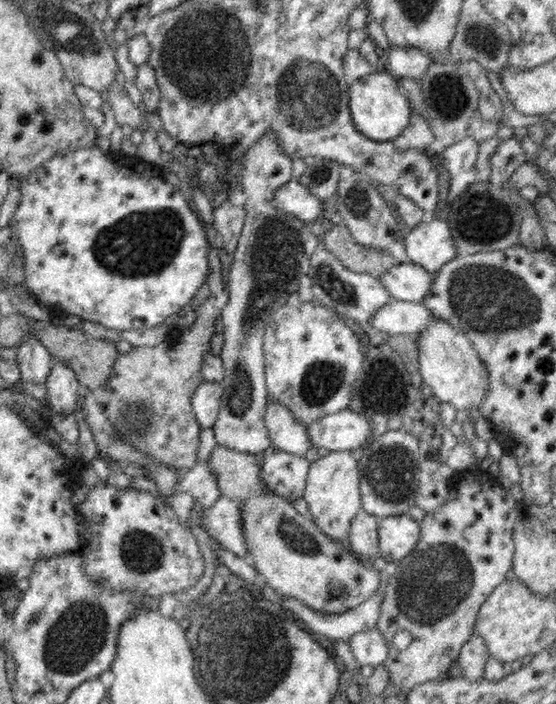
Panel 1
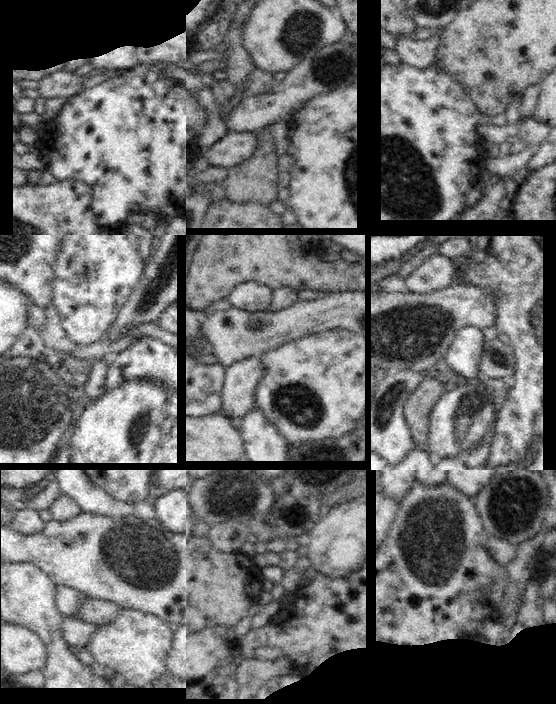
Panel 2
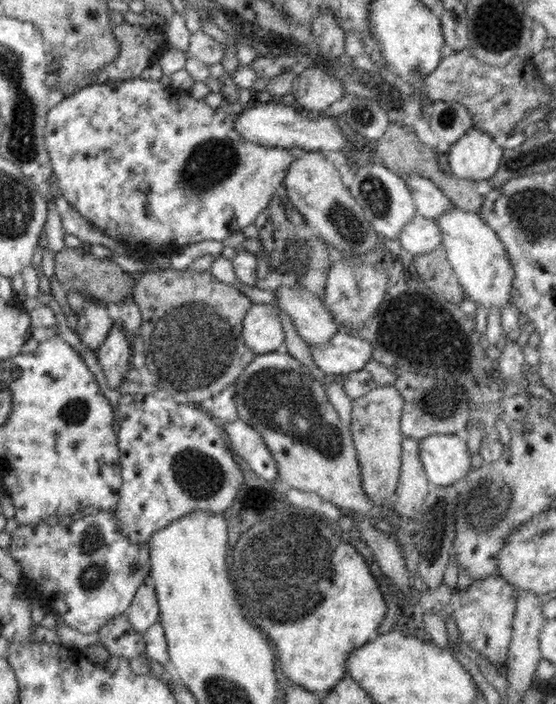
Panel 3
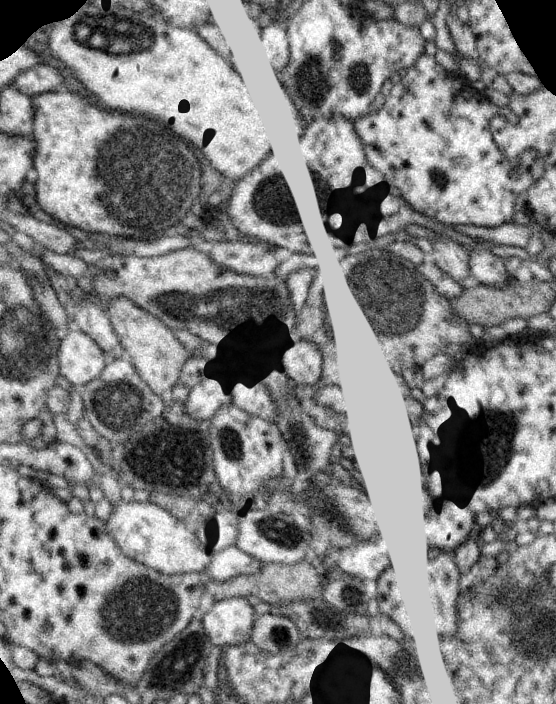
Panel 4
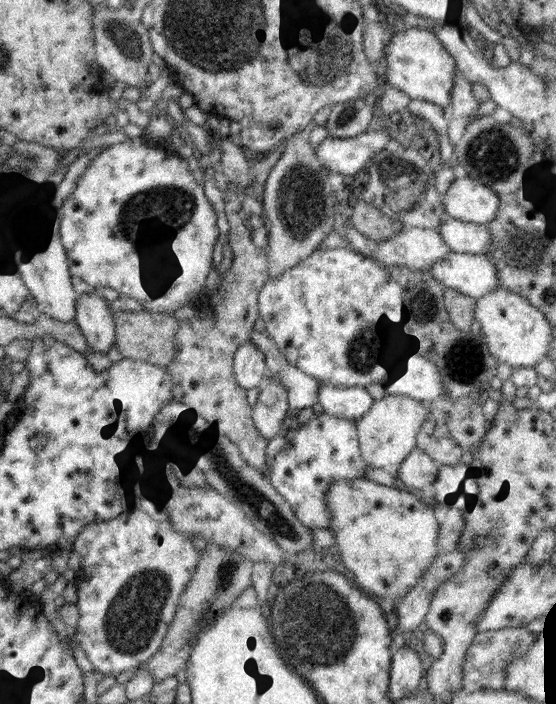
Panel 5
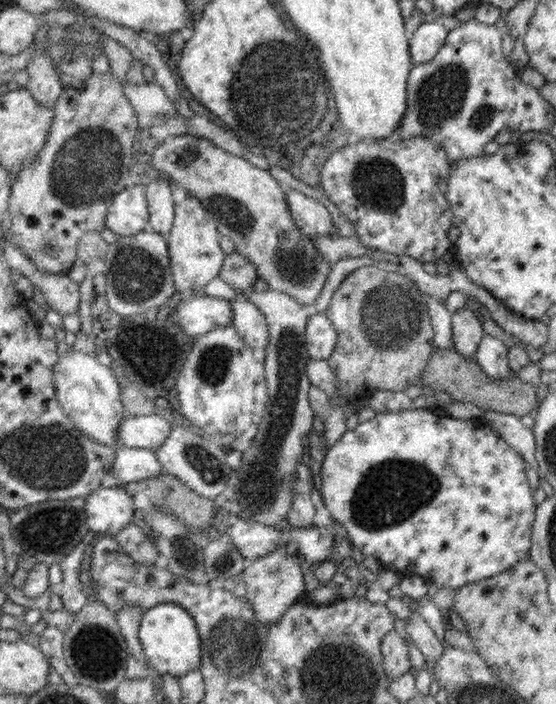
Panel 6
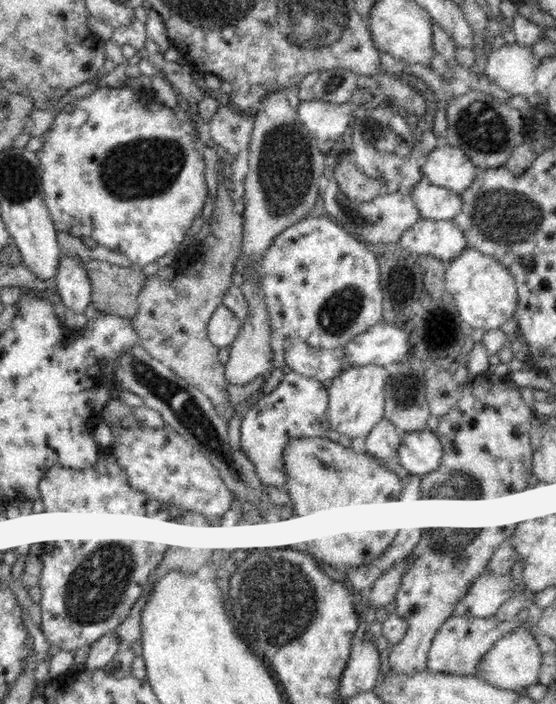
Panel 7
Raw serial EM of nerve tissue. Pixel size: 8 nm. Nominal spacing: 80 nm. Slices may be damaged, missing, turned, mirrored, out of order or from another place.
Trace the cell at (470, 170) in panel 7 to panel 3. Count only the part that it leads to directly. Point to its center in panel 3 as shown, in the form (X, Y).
(474, 157)

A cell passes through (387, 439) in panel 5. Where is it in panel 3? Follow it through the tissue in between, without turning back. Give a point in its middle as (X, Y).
(376, 431)

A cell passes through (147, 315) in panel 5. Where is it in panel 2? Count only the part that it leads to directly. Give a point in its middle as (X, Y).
(255, 180)

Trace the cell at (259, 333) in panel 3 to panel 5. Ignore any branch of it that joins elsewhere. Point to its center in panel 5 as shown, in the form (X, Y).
(250, 368)

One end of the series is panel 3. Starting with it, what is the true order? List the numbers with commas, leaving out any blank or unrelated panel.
3, 4, 6, 1, 2, 7, 5

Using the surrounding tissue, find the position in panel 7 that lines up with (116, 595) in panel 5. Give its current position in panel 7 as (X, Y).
(84, 567)

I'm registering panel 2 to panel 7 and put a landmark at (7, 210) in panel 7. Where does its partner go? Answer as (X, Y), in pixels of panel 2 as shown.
(304, 66)

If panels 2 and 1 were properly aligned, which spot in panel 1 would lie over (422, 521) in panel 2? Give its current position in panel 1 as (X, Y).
(474, 308)

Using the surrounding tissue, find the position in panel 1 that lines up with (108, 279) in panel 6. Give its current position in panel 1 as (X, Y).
(415, 470)

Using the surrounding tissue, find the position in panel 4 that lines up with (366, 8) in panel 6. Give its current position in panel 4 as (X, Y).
(171, 59)

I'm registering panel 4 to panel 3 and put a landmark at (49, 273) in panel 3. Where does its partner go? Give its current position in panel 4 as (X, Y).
(547, 273)

